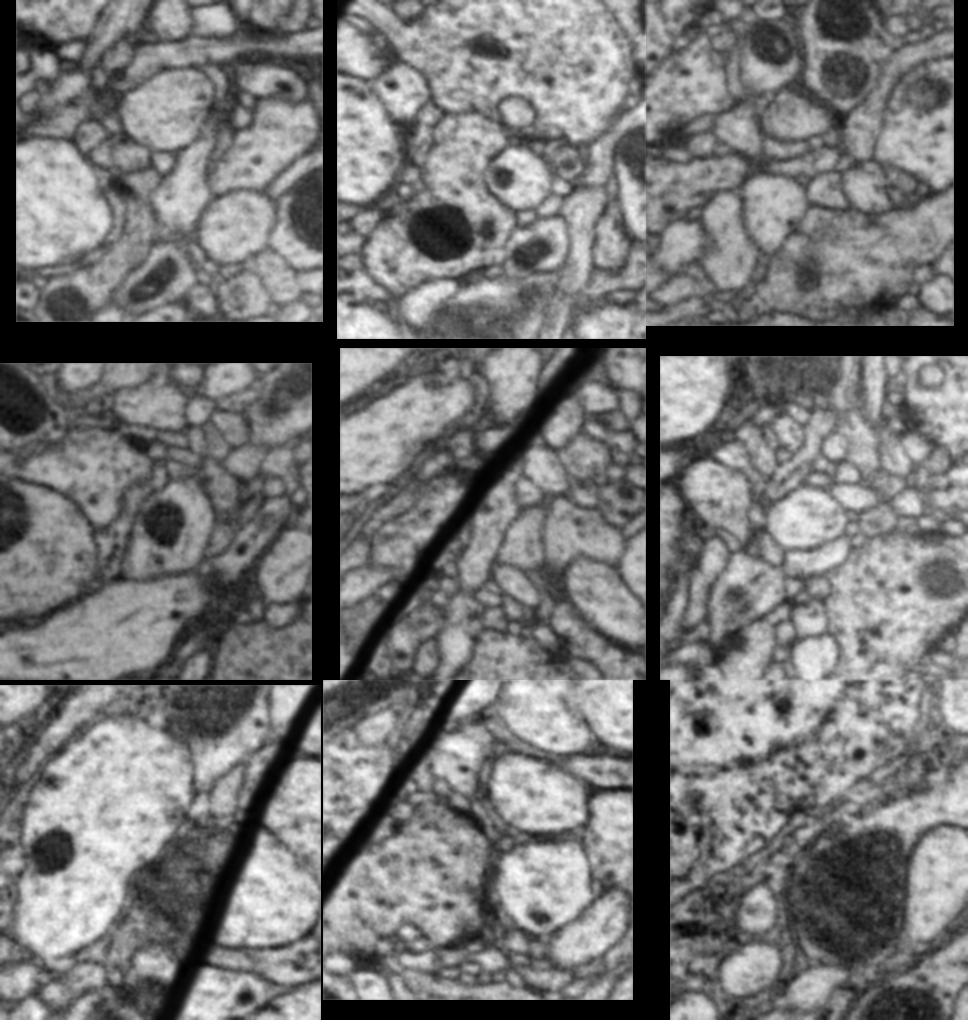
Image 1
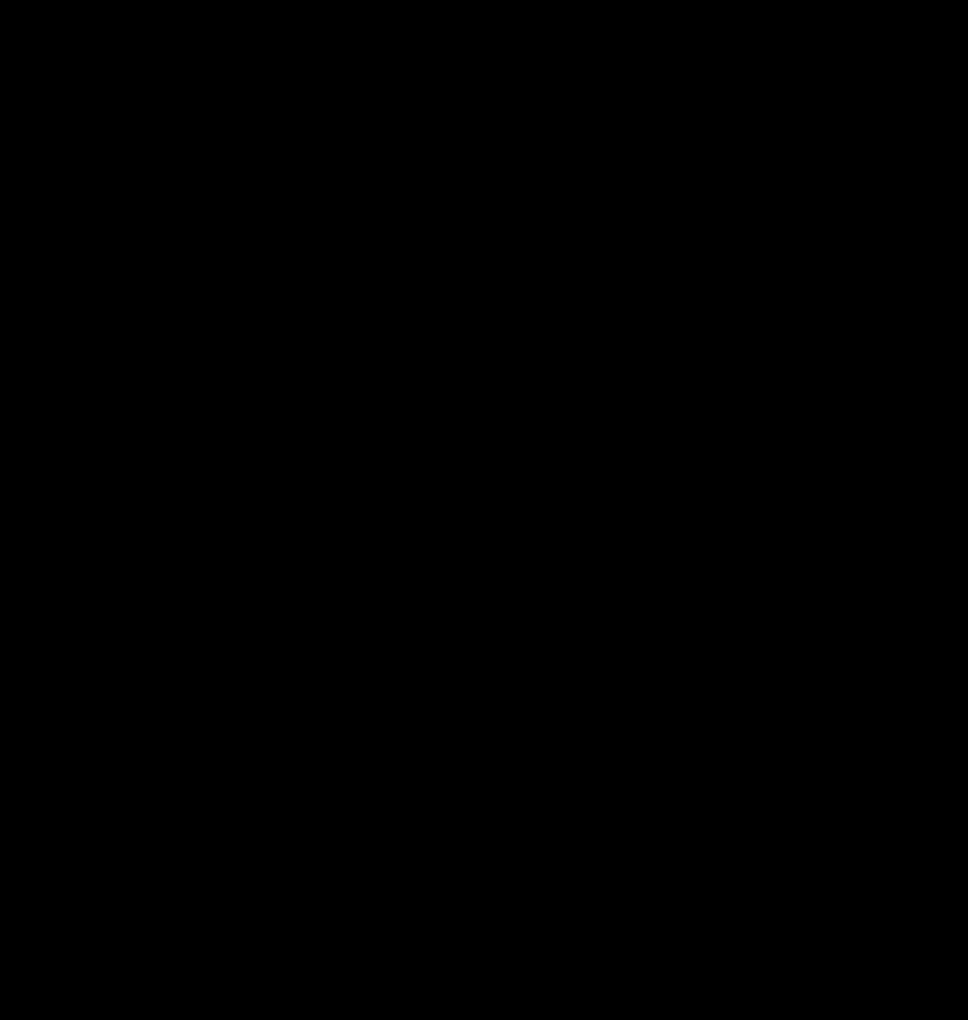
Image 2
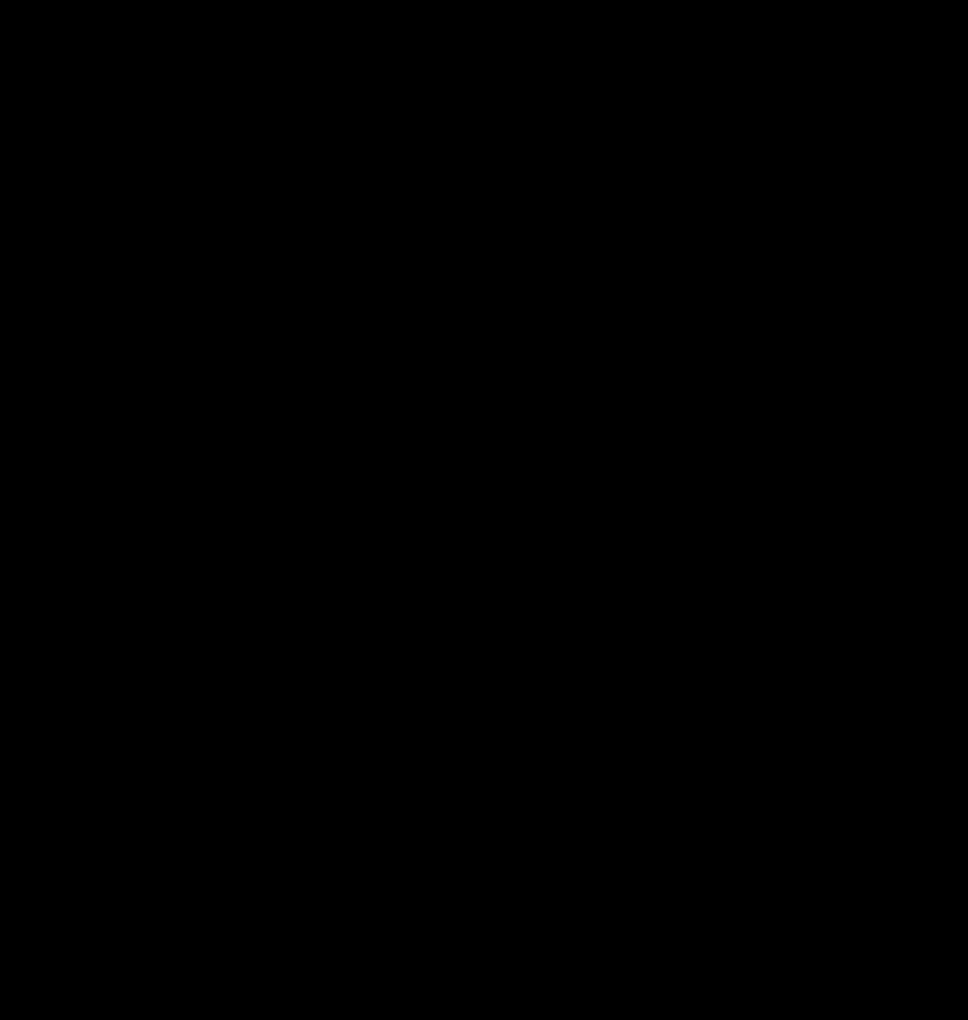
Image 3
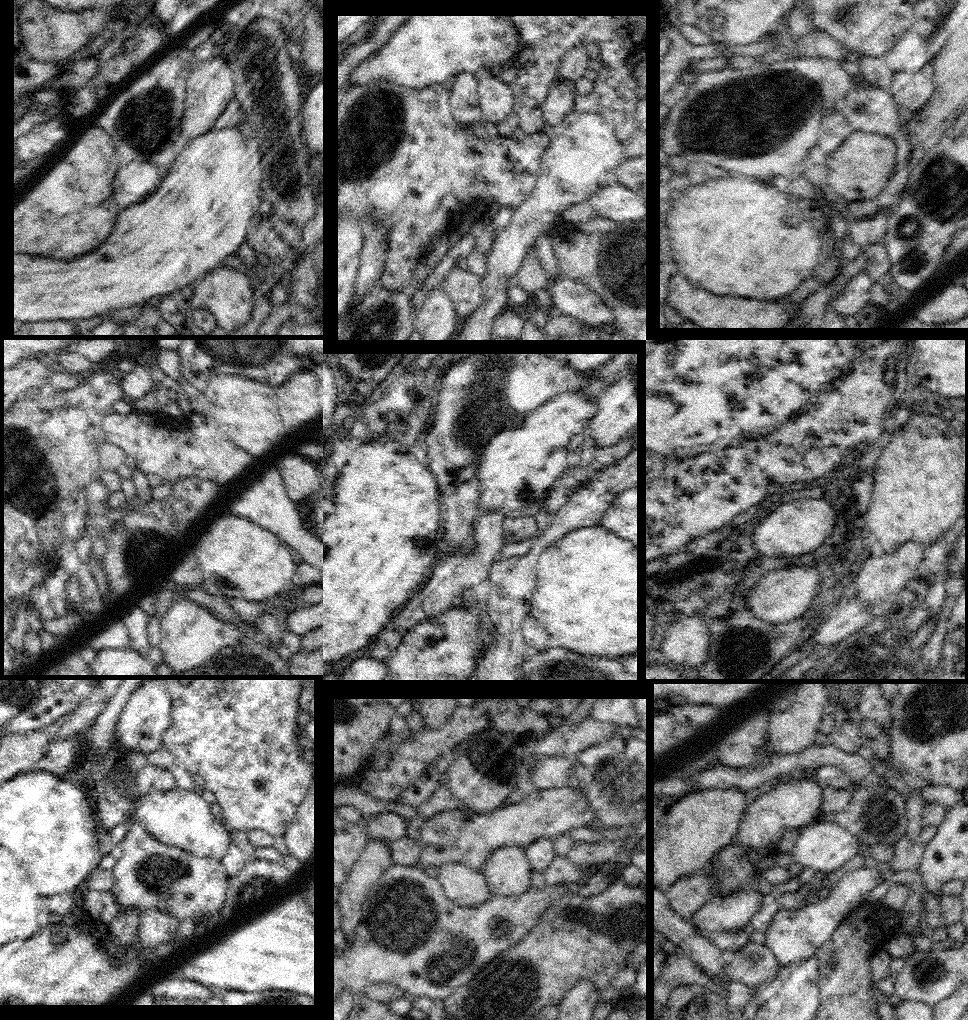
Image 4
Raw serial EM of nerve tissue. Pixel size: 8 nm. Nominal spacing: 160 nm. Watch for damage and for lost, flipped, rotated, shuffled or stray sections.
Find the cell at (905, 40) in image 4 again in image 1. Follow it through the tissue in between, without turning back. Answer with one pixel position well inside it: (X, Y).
(217, 20)

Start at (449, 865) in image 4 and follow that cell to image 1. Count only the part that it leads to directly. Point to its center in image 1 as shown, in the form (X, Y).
(730, 267)

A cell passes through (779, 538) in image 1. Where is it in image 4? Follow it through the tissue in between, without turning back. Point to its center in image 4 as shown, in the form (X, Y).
(823, 846)

